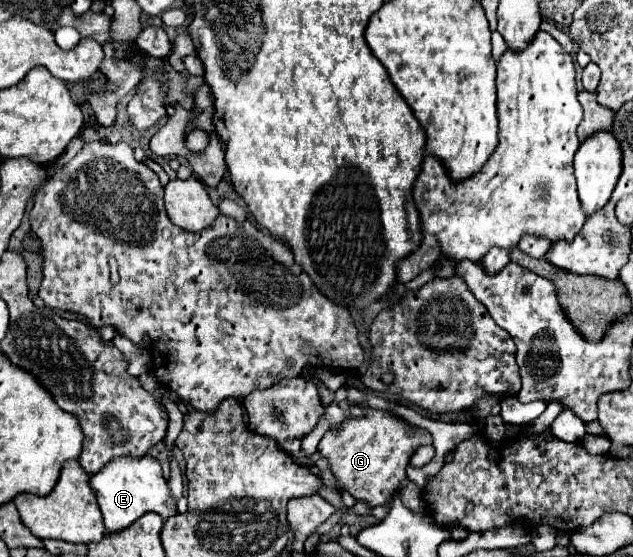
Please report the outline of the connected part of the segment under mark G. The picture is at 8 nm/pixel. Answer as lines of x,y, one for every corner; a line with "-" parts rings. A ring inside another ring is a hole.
365,406
363,412
363,418
345,420
339,432
329,430
321,438
317,452
327,458
341,492
349,492
355,500
367,502
369,506
385,506
391,494
401,488
405,480
405,468
415,448
433,444
433,436
423,428
411,426
393,412
373,410

